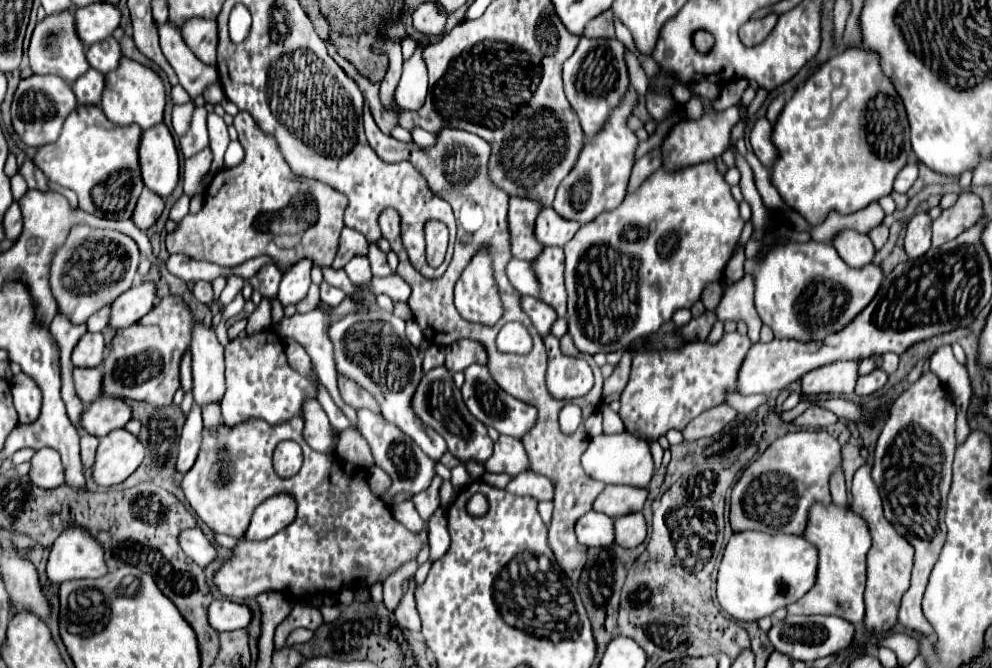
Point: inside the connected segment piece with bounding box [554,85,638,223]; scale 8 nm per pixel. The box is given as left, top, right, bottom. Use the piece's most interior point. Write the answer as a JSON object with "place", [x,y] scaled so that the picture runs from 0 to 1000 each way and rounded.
{"place":[603,272]}

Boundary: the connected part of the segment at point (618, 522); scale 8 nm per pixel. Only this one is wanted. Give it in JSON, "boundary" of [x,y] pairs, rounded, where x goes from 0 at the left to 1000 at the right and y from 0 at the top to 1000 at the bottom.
{"boundary":[[[635,768],[619,777],[619,801],[625,819],[643,819],[651,807],[651,780],[647,768]]]}

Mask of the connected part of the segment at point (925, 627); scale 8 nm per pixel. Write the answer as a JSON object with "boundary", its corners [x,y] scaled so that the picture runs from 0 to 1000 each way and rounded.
{"boundary":[[[940,555],[929,558],[929,564],[923,570],[923,576],[917,576],[907,597],[901,600],[897,621],[893,627],[893,636],[885,654],[885,666],[881,675],[881,696],[879,696],[879,717],[883,729],[887,732],[887,744],[891,750],[891,771],[893,777],[903,789],[903,795],[923,822],[921,834],[921,852],[919,852],[919,876],[909,894],[905,930],[925,948],[940,951],[940,936],[929,918],[929,891],[938,864],[938,855],[942,843],[946,840],[946,831],[950,825],[950,816],[954,810],[954,783],[952,783],[952,759],[954,759],[954,741],[960,726],[960,690],[964,675],[964,609],[960,600],[954,597],[954,579],[942,561]]]}

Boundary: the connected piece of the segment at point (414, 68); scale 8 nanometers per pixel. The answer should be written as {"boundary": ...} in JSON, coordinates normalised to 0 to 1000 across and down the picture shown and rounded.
{"boundary":[[[429,61],[419,67],[419,76],[413,88],[407,91],[405,118],[399,130],[399,154],[409,166],[423,163],[431,139],[431,103],[425,85],[425,76],[431,70]]]}

